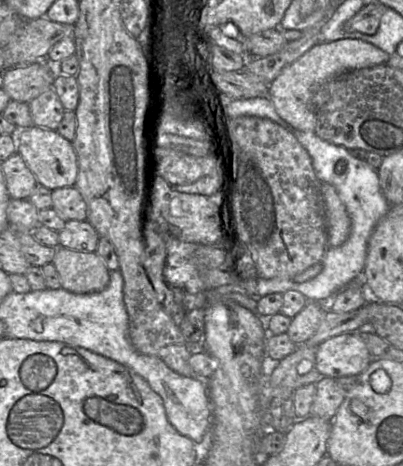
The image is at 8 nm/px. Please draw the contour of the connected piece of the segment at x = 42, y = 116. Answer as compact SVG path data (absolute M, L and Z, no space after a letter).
M53 88L46 90L28 103L34 126L56 130L65 109Z

